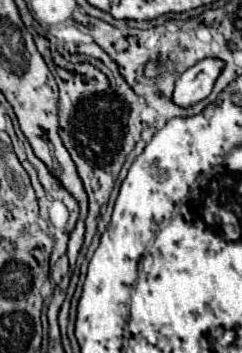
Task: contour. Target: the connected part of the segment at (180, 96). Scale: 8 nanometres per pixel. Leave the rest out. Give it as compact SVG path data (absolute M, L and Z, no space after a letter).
M204 59L194 67L186 69L174 85L172 101L178 107L192 107L206 99L214 87L216 77L220 75L224 63L220 59Z

